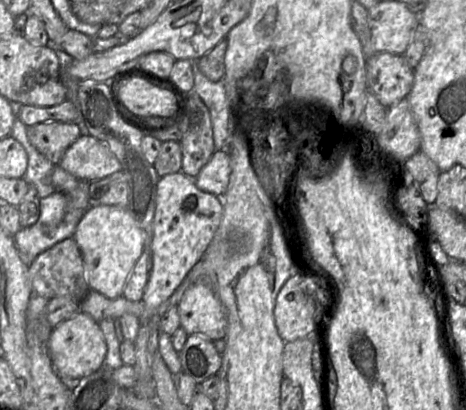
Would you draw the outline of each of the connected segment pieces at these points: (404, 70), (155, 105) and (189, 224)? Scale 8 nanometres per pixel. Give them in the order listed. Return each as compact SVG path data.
M376 53L366 58L368 91L386 108L406 98L414 84L414 69L402 55Z
M136 75L124 77L118 83L118 93L123 103L139 115L171 115L176 109L174 95Z
M182 171L165 175L159 179L151 244L152 261L150 256L150 275L142 298L146 309L157 309L182 284L213 240L223 217L223 209L222 197L202 191L196 186L195 179Z

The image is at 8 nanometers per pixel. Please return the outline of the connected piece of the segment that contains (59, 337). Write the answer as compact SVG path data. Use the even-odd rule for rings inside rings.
M81 310L53 328L48 347L52 364L64 382L76 382L105 365L107 343L104 334L99 323Z

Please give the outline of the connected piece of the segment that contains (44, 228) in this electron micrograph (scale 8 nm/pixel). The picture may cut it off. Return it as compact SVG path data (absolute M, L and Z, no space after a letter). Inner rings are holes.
M55 191L40 200L40 216L35 224L13 235L21 261L31 265L36 257L55 244L73 238L84 210L71 208L65 193Z

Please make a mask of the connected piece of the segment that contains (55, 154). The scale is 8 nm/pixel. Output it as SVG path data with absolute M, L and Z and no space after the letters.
M43 122L27 127L31 144L53 165L58 165L66 150L80 137L76 123Z

